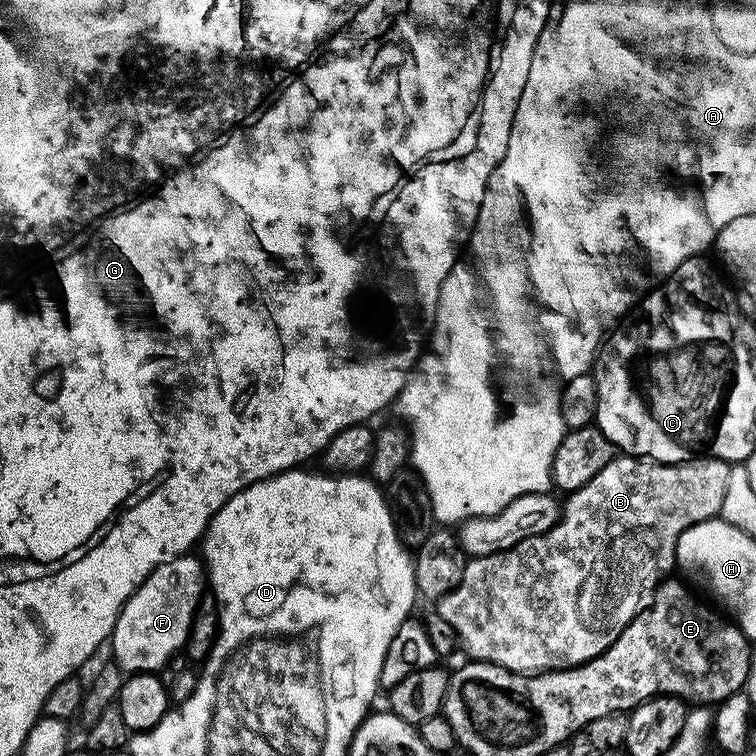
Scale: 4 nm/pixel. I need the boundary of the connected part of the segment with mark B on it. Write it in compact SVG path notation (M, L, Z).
M617 455L586 486L577 488L575 492L567 493L563 501L559 520L543 536L530 537L514 548L505 552L491 553L489 556L478 556L469 559L464 566L462 582L455 591L439 601L438 613L457 632L462 648L469 652L471 659L485 664L497 664L510 672L521 674L547 674L562 668L578 668L588 664L608 651L616 640L630 626L630 622L639 612L644 611L652 603L656 589L664 583L673 571L676 563L676 539L690 526L703 520L710 520L720 516L722 498L726 498L726 486L730 468L723 460L710 459L708 462L690 462L689 464L658 464L651 460L641 460L636 456Z

